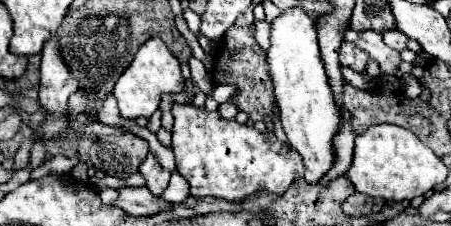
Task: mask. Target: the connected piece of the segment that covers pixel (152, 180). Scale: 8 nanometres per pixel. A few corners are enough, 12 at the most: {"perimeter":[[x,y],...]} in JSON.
{"perimeter":[[153,155],[139,171],[147,189],[161,197],[171,173],[157,163]]}

